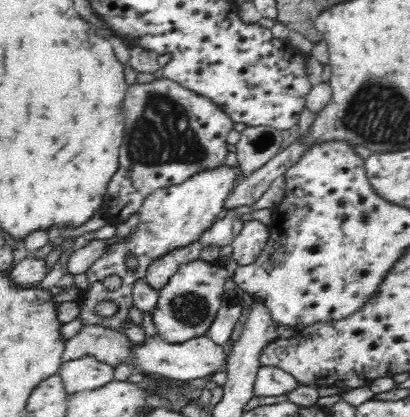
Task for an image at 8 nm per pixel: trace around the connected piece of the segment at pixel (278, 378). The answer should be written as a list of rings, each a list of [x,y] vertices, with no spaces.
[[[260,366],[253,382],[253,396],[271,396],[277,398],[288,394],[298,386],[291,374],[277,366]]]

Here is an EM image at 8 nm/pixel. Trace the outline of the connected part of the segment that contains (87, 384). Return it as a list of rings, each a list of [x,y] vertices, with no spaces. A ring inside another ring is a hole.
[[[84,355],[76,360],[64,361],[62,378],[68,394],[82,389],[95,389],[114,381],[115,366],[94,355]]]

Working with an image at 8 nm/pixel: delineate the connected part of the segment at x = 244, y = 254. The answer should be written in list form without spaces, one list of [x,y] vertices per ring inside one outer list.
[[[248,218],[243,222],[243,228],[238,232],[234,242],[233,259],[238,264],[250,264],[264,250],[270,240],[270,227],[260,218]]]

